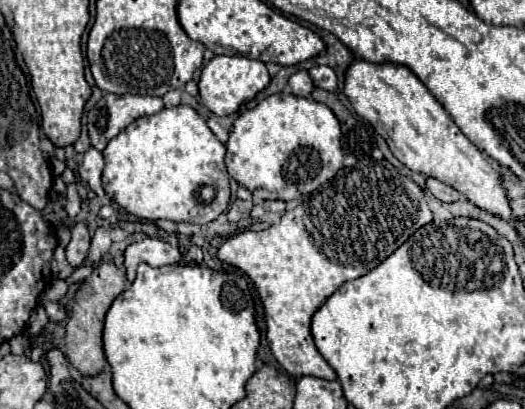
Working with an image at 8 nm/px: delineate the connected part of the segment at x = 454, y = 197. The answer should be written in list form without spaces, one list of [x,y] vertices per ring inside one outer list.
[[[427,178],[427,188],[431,190],[431,194],[435,198],[439,198],[441,202],[457,202],[461,198],[461,194],[455,188],[449,188],[447,184],[443,184],[437,178]]]

